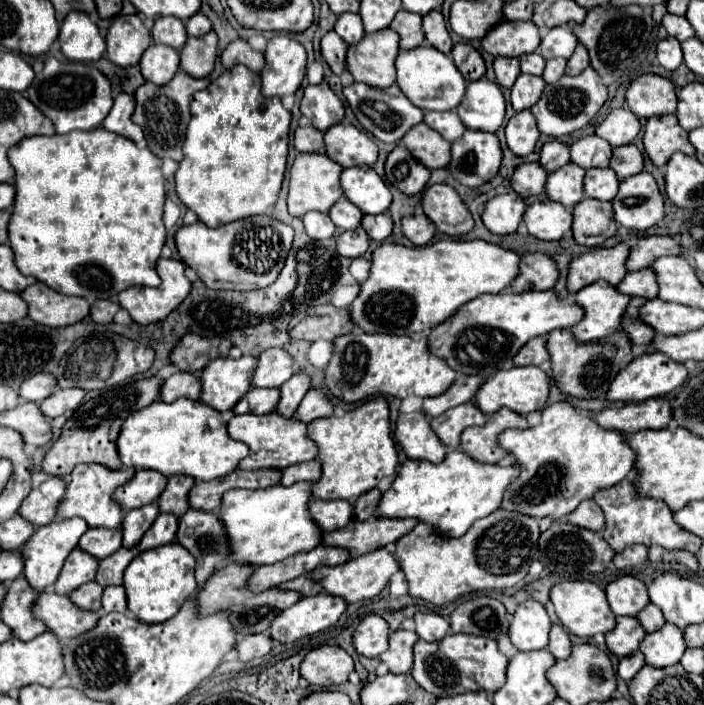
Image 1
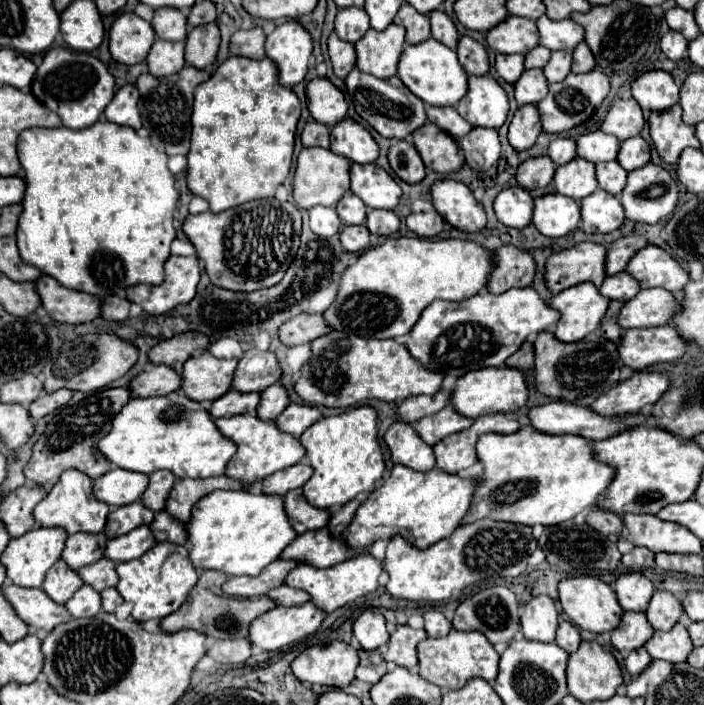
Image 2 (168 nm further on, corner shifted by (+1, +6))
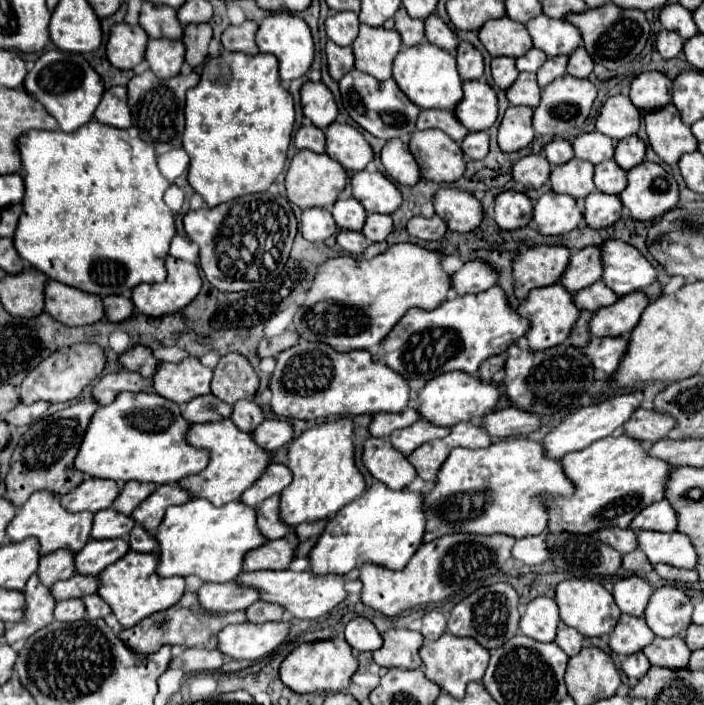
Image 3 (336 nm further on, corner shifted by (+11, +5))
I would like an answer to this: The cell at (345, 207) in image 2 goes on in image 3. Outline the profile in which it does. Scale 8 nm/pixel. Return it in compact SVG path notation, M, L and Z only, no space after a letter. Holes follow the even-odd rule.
M356 198L338 200L332 206L332 216L334 216L336 224L346 230L362 230L364 222L366 222L366 210Z

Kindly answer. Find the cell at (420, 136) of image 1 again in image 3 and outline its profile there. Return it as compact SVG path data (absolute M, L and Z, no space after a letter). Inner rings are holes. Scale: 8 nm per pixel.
M416 130L410 138L410 152L420 166L422 178L438 184L452 184L466 170L464 152L442 130Z

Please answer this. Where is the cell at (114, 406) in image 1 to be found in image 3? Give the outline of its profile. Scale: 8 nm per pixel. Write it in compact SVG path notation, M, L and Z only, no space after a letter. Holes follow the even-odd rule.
M86 400L86 402L78 402L74 406L68 406L52 416L46 416L38 422L34 422L24 436L20 438L12 460L10 460L10 470L8 476L4 480L6 484L6 498L12 500L12 504L16 508L20 508L30 494L38 492L38 490L48 490L50 494L54 494L56 498L68 494L70 490L74 490L82 480L84 474L78 472L76 468L72 468L76 452L80 448L82 436L90 424L92 414L96 412L98 404L94 400Z

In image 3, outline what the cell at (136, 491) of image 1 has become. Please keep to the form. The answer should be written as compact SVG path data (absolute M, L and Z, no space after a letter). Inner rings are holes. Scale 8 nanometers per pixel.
M86 478L76 490L60 498L60 504L68 508L68 512L82 512L82 510L104 510L112 506L116 494L120 492L116 482L104 482L98 478Z

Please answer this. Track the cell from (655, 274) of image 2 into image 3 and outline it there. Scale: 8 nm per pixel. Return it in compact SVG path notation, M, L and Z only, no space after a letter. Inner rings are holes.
M606 240L600 244L600 258L602 258L602 282L614 290L618 296L624 296L624 294L630 294L630 292L636 292L644 286L650 286L654 280L656 280L656 270L654 266L630 244L622 242L622 240Z

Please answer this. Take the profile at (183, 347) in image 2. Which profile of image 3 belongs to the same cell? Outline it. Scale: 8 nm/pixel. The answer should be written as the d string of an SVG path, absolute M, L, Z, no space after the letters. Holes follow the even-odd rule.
M136 344L136 346L132 346L130 350L126 350L124 354L120 354L118 362L120 362L120 366L122 366L124 370L138 372L138 374L142 374L144 378L152 378L154 372L156 372L156 366L158 366L158 360L154 360L150 348L140 346L140 344Z

